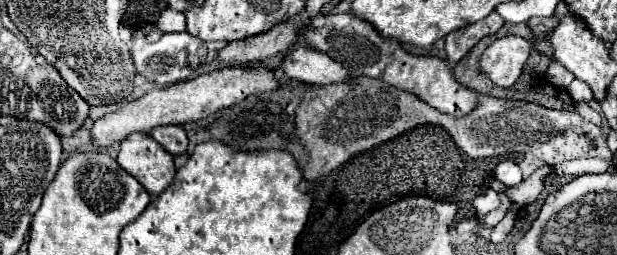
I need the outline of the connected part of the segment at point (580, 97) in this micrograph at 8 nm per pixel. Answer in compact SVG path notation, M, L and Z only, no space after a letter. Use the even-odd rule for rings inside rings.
M574 80L568 88L568 94L572 96L572 100L576 100L576 102L590 102L594 96L592 96L592 90L588 88L588 84L586 82L582 82L582 80Z

